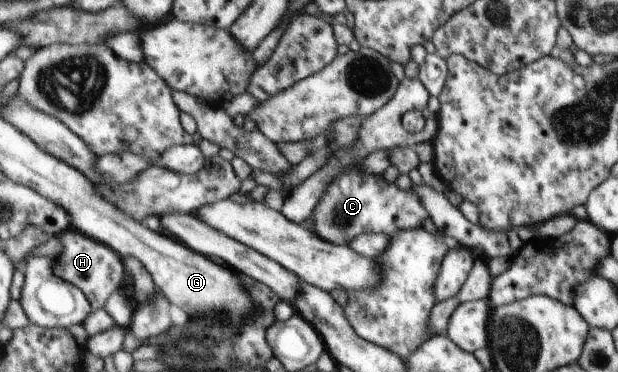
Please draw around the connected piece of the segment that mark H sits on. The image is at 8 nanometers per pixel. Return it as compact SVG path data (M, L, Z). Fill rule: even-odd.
M74 227L62 232L59 238L64 250L59 257L54 257L55 274L82 288L95 310L105 309L126 278L127 268L124 258L115 249L87 236L86 233L82 233Z

